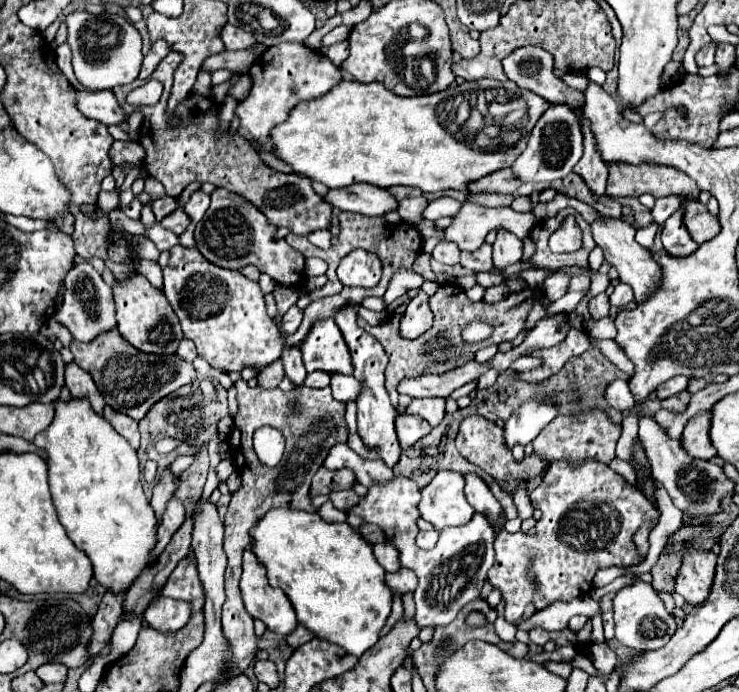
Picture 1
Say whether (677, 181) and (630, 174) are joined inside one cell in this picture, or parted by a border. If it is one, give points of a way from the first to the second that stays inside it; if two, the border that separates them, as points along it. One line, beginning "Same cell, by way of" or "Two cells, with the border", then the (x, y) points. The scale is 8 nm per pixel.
Same cell, by way of (654, 171)

